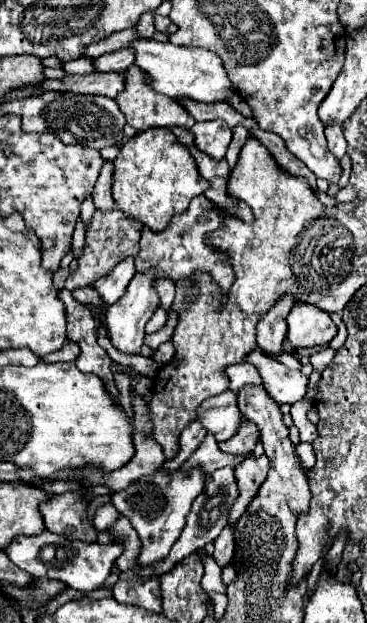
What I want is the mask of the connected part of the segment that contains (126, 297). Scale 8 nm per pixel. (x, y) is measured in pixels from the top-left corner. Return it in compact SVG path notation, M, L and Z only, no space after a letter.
M136 273L134 279L130 281L126 293L116 303L106 307L104 315L106 315L106 327L108 327L108 333L110 333L110 341L122 353L128 353L128 355L140 353L140 347L142 347L144 337L146 337L144 325L150 319L152 311L160 305L158 293L154 291L152 283L154 283L154 273L142 273L142 275Z

